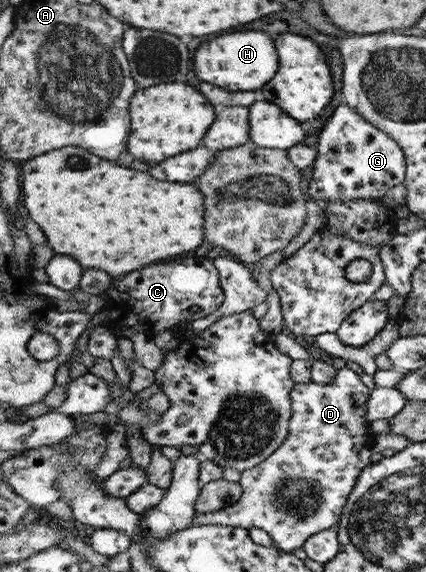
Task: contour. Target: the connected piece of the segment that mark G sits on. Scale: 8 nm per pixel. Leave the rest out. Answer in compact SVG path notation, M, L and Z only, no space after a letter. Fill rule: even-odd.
M340 104L328 117L317 141L317 156L307 194L323 201L381 199L392 187L405 182L407 162L397 140L374 127L349 104Z

